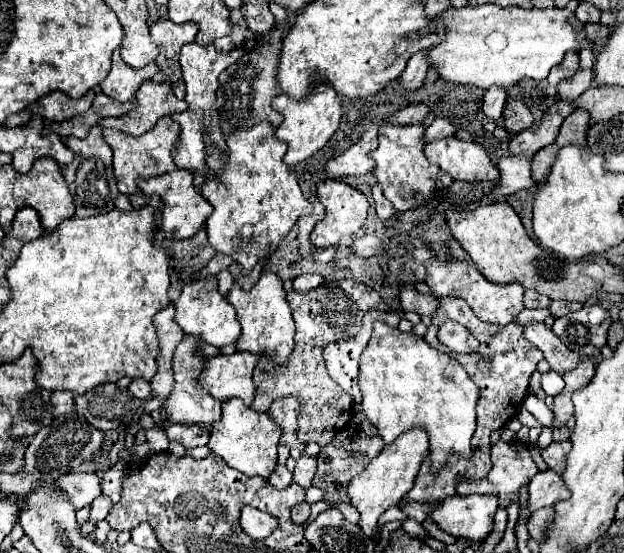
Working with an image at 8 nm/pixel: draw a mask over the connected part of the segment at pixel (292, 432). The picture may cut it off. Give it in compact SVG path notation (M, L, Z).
M277 398L277 402L273 402L273 406L269 408L269 414L283 430L279 442L291 450L303 451L304 445L297 442L297 414L301 414L299 398Z

